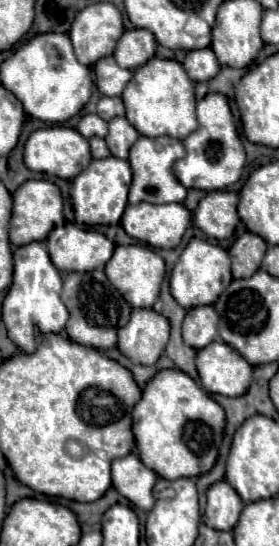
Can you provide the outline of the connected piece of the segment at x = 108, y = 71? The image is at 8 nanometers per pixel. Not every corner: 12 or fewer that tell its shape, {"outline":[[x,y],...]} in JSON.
{"outline":[[112,56],[94,64],[96,86],[104,96],[120,96],[132,72]]}

